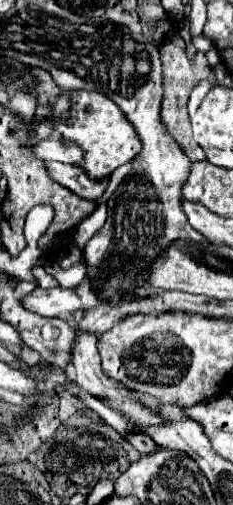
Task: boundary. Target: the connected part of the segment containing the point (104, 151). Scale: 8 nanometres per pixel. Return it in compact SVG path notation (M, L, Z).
M71 90L67 94L71 98L71 108L61 118L61 122L53 126L53 130L63 136L65 144L75 144L85 152L83 160L77 166L85 170L91 180L109 176L115 168L131 162L141 152L141 140L135 134L133 126L127 124L123 112L111 100L107 100L107 96L89 90Z

